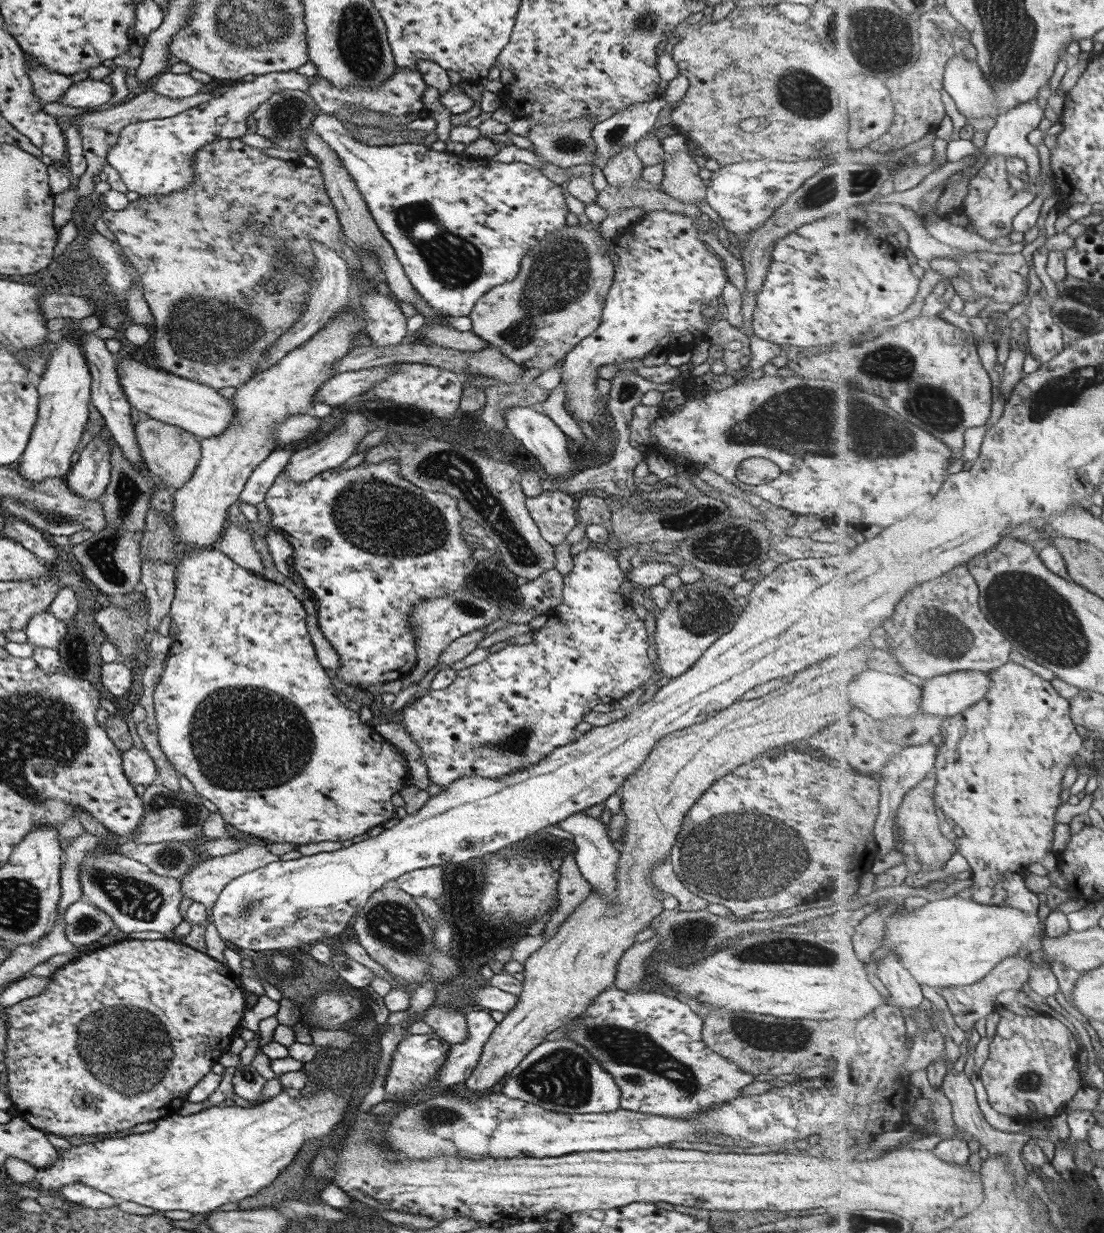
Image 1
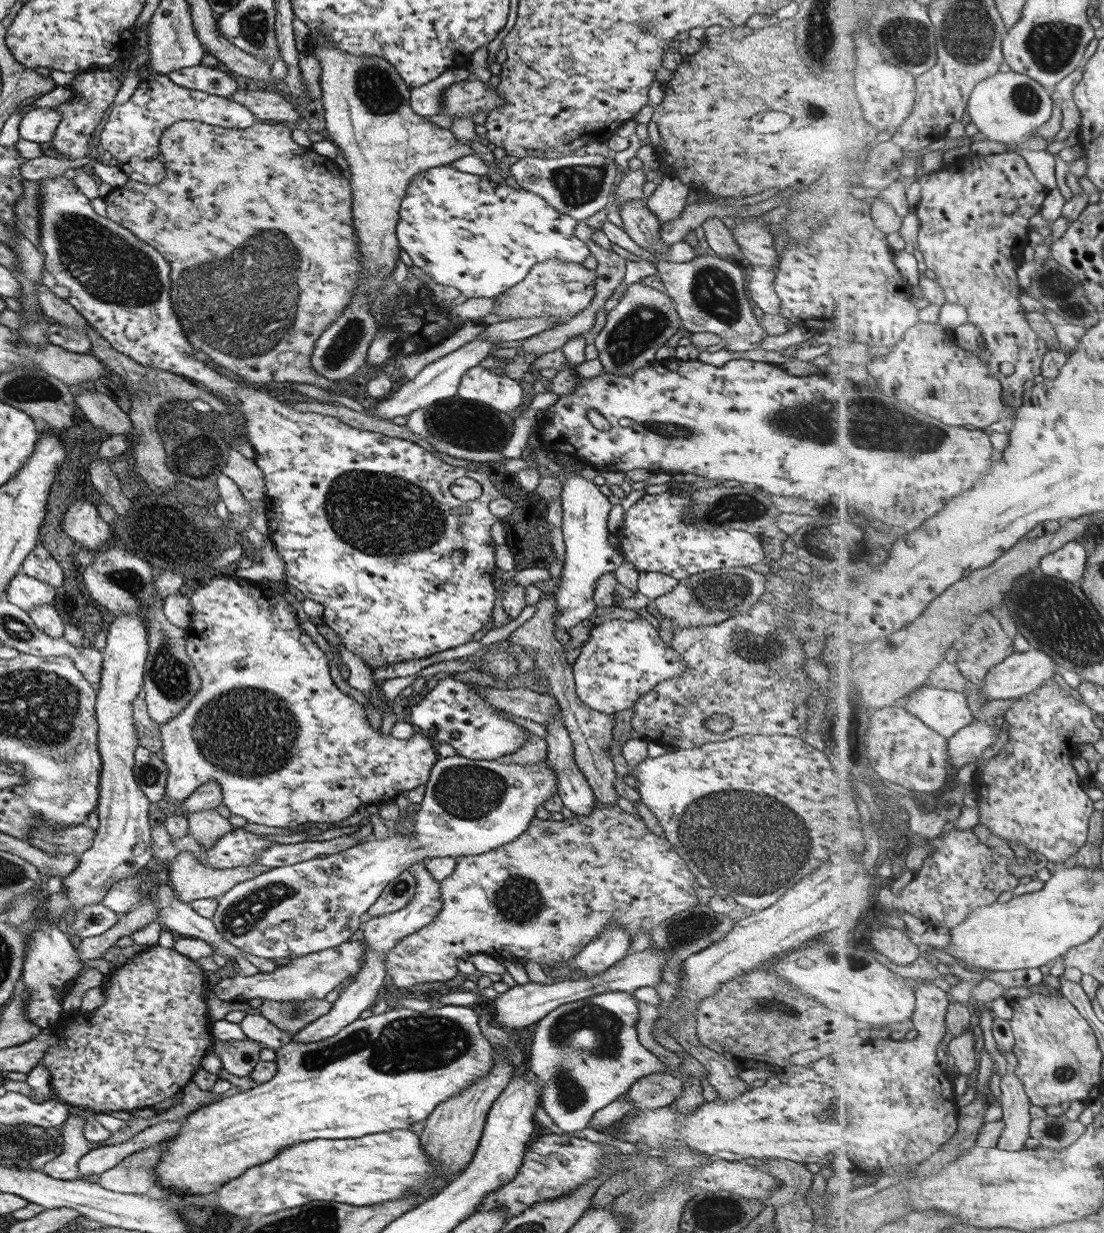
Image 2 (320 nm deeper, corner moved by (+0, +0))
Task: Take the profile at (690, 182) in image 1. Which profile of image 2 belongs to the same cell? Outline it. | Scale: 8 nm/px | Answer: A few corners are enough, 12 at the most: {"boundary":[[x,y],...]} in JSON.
{"boundary":[[719,217],[701,224],[707,246],[721,258],[741,260],[731,230]]}

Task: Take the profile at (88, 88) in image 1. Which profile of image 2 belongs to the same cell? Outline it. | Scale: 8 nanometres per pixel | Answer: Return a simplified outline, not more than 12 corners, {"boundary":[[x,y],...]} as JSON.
{"boundary":[[37,107],[22,114],[18,139],[47,144],[60,116]]}

